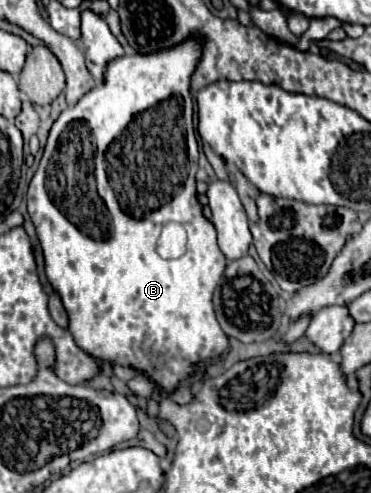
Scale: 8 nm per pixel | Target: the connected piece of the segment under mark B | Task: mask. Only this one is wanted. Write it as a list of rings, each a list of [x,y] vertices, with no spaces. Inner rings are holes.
[[[189,40],[183,42],[181,46],[175,46],[173,50],[161,50],[161,54],[147,54],[147,56],[125,54],[111,60],[105,68],[103,82],[97,84],[93,90],[89,90],[75,106],[63,110],[61,116],[51,126],[43,158],[27,190],[27,208],[41,242],[47,280],[63,300],[63,306],[69,316],[69,330],[75,336],[77,344],[93,358],[107,360],[111,364],[121,364],[121,366],[135,366],[165,390],[173,390],[179,380],[193,374],[193,366],[199,360],[217,358],[227,348],[227,336],[219,328],[213,310],[213,292],[217,282],[221,280],[227,260],[217,248],[215,228],[209,220],[205,220],[195,192],[199,150],[193,134],[195,130],[193,130],[193,104],[189,92],[189,78],[199,62],[199,56],[201,56],[201,40]],[[77,120],[81,120],[89,128],[89,134],[95,142],[95,156],[77,156]]]

